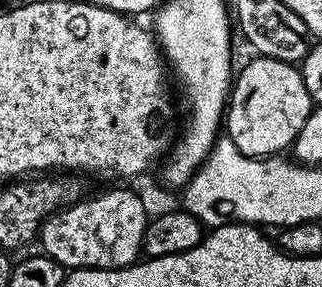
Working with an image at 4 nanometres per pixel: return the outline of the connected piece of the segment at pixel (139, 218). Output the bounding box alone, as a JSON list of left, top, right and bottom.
[38,191,150,271]

